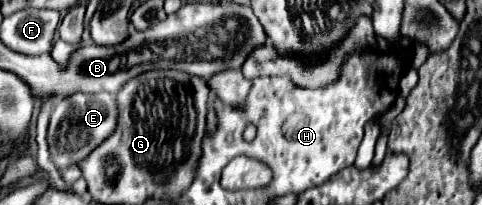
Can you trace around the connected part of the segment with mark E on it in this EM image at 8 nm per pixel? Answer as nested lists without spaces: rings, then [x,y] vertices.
[[[74,92],[60,100],[48,124],[48,152],[58,172],[84,160],[100,142],[104,142],[116,126],[116,96],[114,94],[84,94]]]

